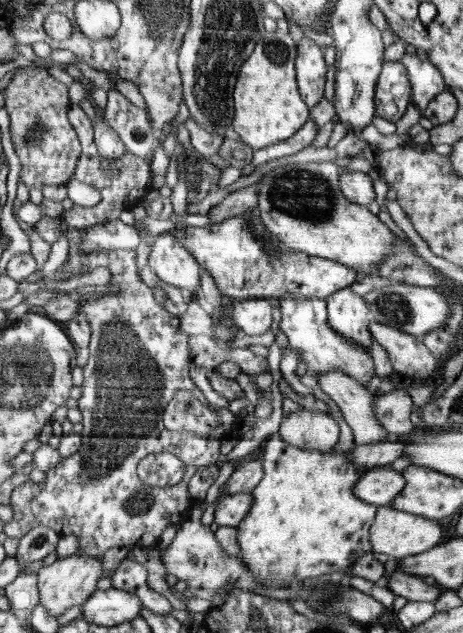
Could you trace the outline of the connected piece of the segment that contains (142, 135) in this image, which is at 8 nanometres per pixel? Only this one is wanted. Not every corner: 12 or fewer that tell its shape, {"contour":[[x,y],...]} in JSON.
{"contour":[[116,89],[101,111],[129,153],[147,160],[152,157],[159,134],[145,109]]}

